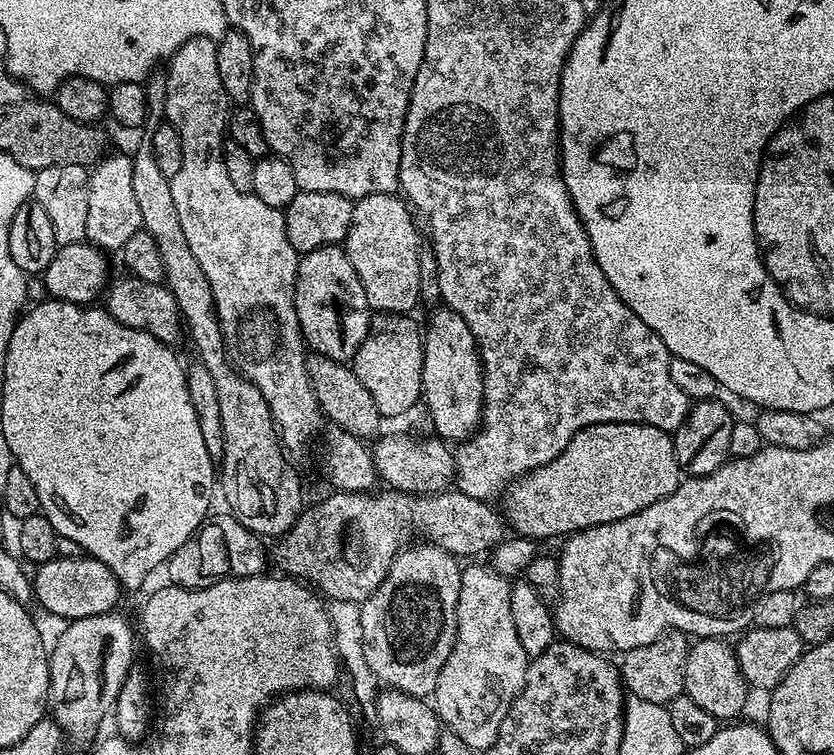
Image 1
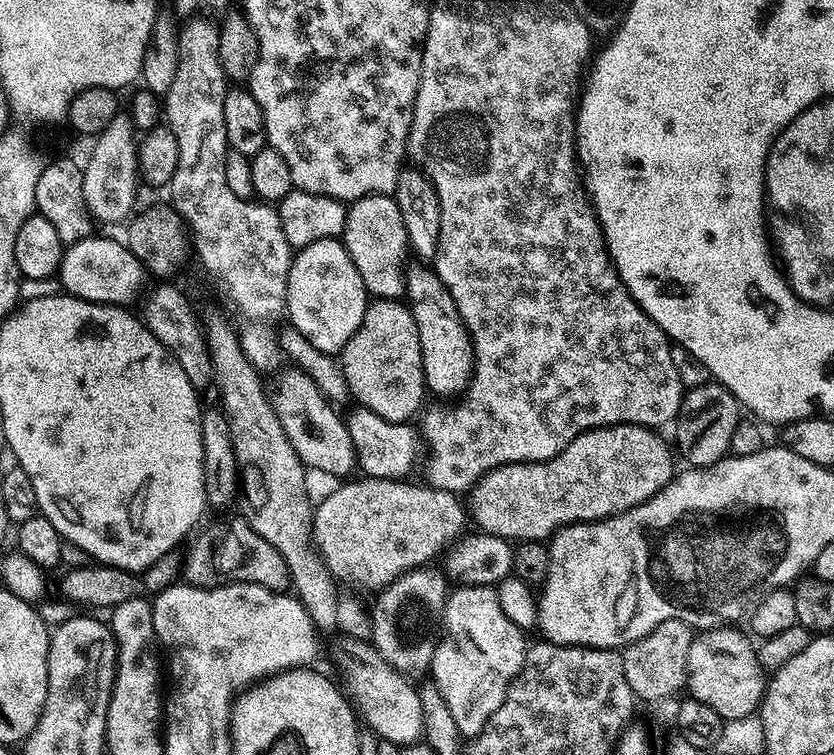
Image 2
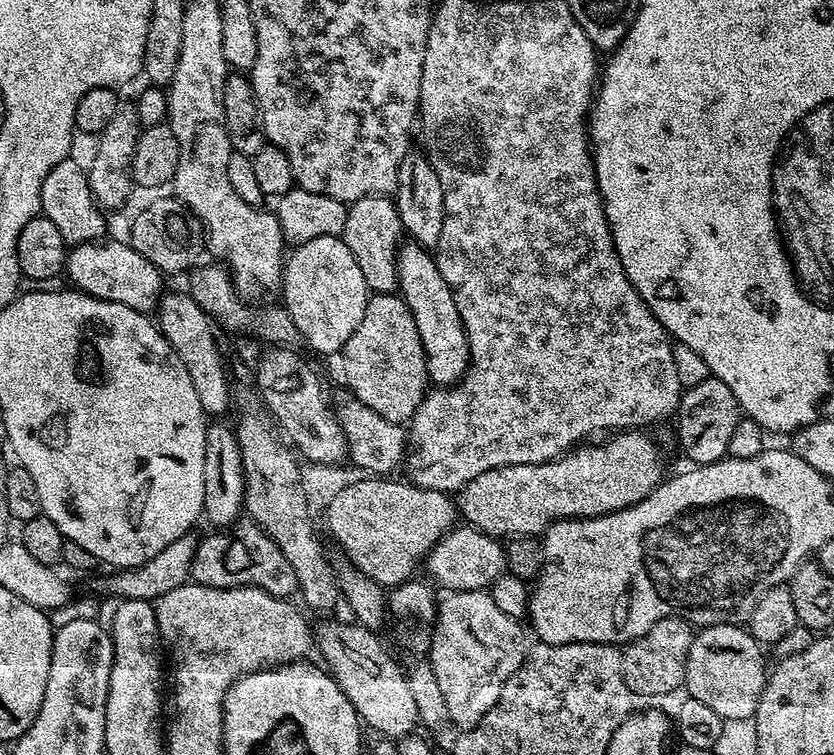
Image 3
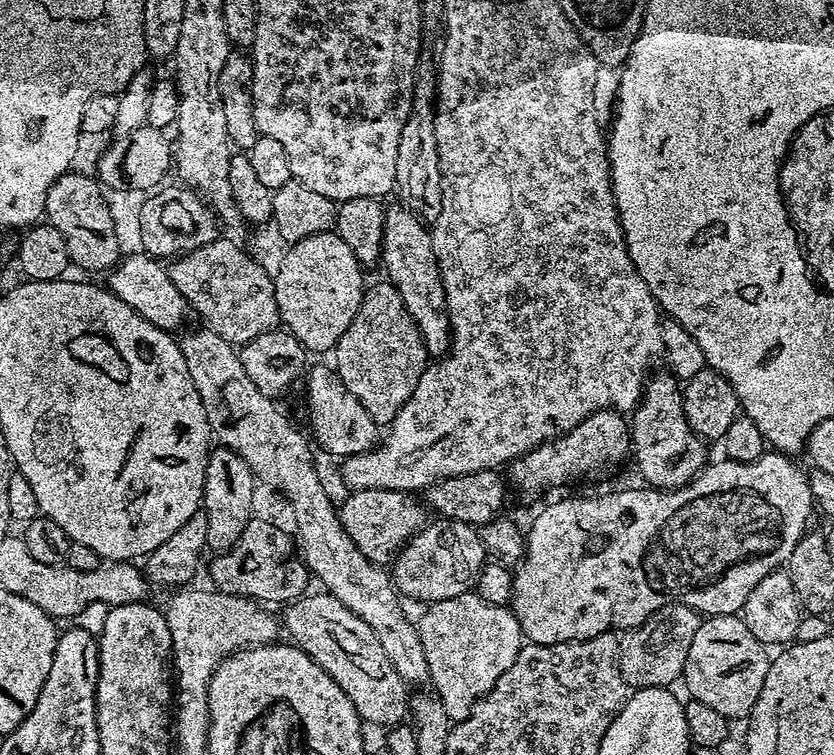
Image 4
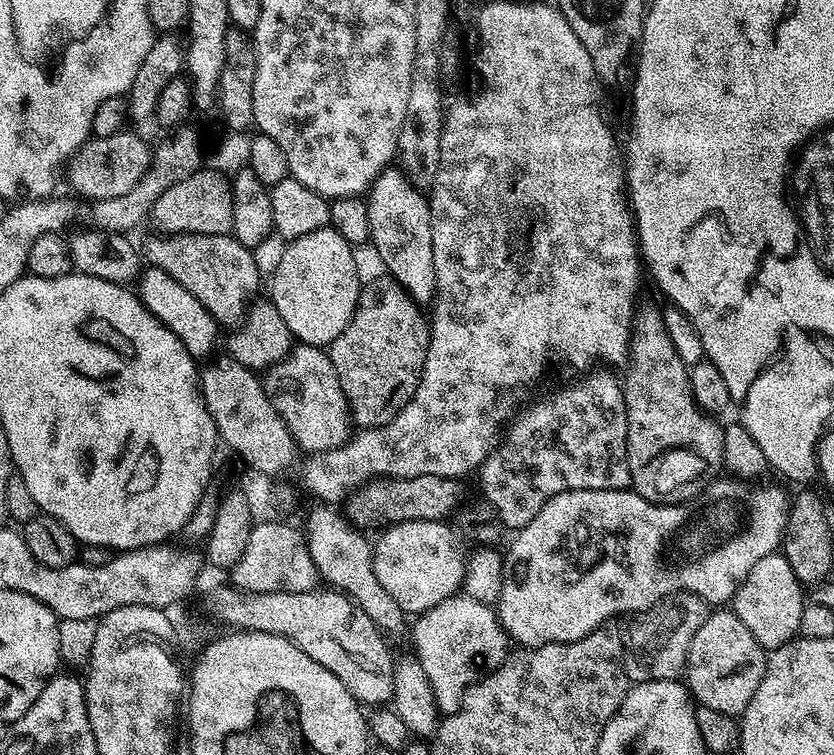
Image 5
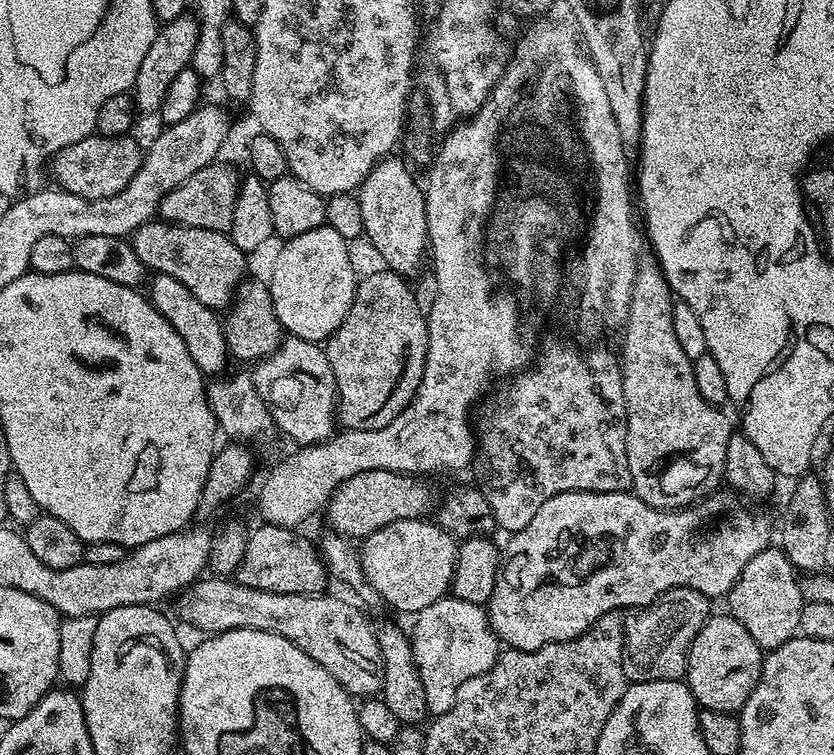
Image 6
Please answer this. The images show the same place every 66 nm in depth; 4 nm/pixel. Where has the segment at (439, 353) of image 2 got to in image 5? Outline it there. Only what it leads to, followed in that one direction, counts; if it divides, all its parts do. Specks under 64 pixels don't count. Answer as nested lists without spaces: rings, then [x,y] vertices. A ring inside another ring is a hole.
[[[389,166],[383,175],[372,184],[367,193],[368,209],[370,210],[370,230],[372,231],[371,247],[376,247],[380,260],[385,264],[387,275],[397,280],[404,293],[415,304],[428,306],[436,298],[436,275],[434,274],[434,242],[432,241],[432,209],[427,195],[419,192],[420,188],[407,179],[399,167]]]

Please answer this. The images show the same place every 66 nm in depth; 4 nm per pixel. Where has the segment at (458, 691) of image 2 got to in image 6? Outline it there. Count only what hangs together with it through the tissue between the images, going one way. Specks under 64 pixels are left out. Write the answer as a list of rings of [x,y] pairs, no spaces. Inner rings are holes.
[[[445,598],[415,613],[413,620],[416,621],[412,632],[410,628],[412,660],[422,678],[422,688],[426,690],[429,713],[433,717],[441,716],[454,706],[462,682],[470,682],[470,678],[486,674],[486,670],[496,665],[502,641],[490,626],[487,611],[474,602]]]

